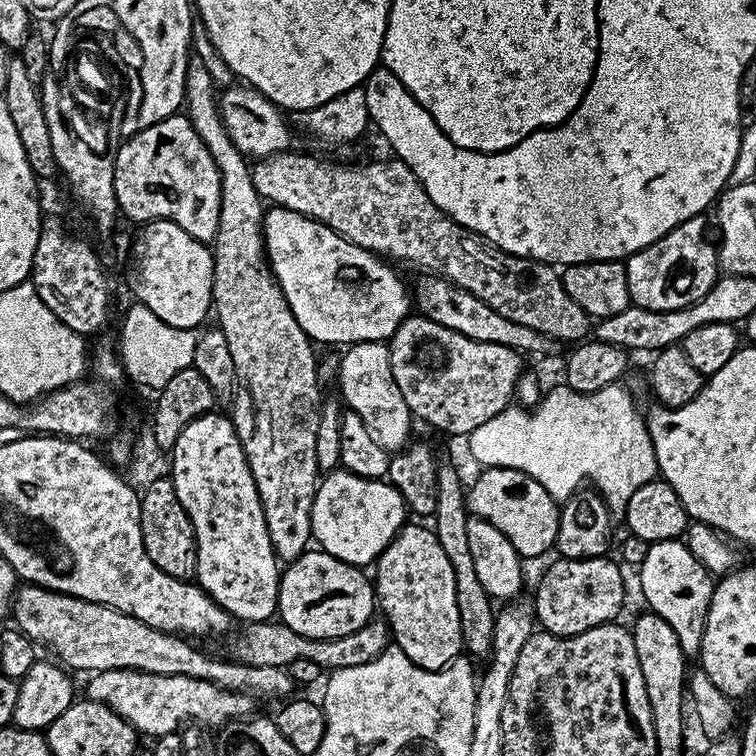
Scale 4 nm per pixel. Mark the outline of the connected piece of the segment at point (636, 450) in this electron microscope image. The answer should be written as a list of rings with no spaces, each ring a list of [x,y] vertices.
[[[619,383],[608,384],[596,392],[575,392],[567,386],[552,388],[543,393],[542,399],[529,411],[523,406],[503,408],[490,422],[482,422],[466,438],[468,452],[484,468],[513,468],[530,474],[558,502],[569,500],[573,492],[588,479],[593,489],[608,503],[613,514],[622,514],[638,486],[657,479],[656,455],[648,425],[642,412],[636,409],[632,396]]]

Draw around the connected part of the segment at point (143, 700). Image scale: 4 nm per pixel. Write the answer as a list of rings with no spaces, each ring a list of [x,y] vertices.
[[[115,668],[114,670],[106,670],[105,672],[97,672],[95,674],[89,675],[88,680],[88,692],[86,692],[87,699],[98,702],[99,704],[104,704],[108,708],[112,708],[120,717],[122,717],[126,722],[130,722],[132,727],[136,729],[137,733],[143,734],[144,732],[149,738],[155,738],[161,736],[162,734],[170,734],[171,732],[177,731],[181,727],[180,720],[188,720],[184,722],[191,722],[196,726],[205,726],[204,724],[209,724],[212,730],[219,729],[221,726],[228,723],[229,720],[238,720],[246,716],[253,715],[254,708],[252,708],[252,703],[254,703],[253,697],[246,692],[231,692],[225,688],[220,688],[214,682],[206,682],[205,680],[199,680],[198,678],[190,678],[189,676],[179,676],[178,674],[154,674],[153,672],[140,672],[136,668]]]

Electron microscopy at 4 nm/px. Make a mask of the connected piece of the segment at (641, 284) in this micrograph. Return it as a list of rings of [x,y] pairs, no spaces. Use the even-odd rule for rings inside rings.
[[[698,215],[674,226],[674,230],[658,238],[658,242],[638,250],[624,260],[626,283],[630,286],[630,298],[635,307],[646,310],[678,310],[682,306],[698,302],[698,298],[702,298],[706,290],[710,290],[710,286],[714,286],[714,282],[720,279],[722,269],[718,248],[715,243],[708,241],[708,224],[704,219],[703,215]]]

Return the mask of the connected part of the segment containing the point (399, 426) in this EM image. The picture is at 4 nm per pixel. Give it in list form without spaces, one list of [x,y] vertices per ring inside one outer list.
[[[371,340],[361,344],[349,344],[343,352],[344,357],[339,357],[338,360],[338,381],[340,380],[341,392],[339,395],[343,403],[354,414],[358,414],[362,422],[366,422],[366,430],[370,430],[370,438],[374,438],[378,446],[382,446],[390,454],[407,448],[414,417],[406,406],[406,398],[402,398],[402,390],[398,390],[398,382],[394,382],[394,374],[390,370],[388,344]]]

